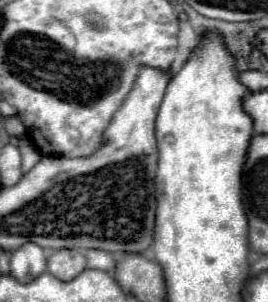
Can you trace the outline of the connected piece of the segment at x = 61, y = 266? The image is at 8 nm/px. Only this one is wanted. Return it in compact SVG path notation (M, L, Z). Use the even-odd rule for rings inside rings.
M78 249L52 251L48 257L48 271L60 281L72 281L86 269L86 257Z

